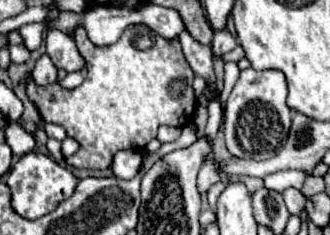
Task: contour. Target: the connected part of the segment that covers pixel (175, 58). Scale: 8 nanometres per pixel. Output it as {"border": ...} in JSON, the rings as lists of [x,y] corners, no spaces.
{"border":[[[132,25],[126,27],[122,37],[110,47],[96,47],[90,43],[84,27],[76,27],[74,41],[78,45],[80,55],[86,61],[86,79],[76,89],[64,89],[60,83],[52,83],[50,87],[38,87],[32,79],[26,79],[26,95],[38,107],[44,123],[62,125],[68,137],[78,139],[80,149],[66,159],[70,167],[86,167],[86,169],[108,169],[110,159],[120,149],[144,149],[154,137],[160,125],[182,127],[192,121],[196,109],[196,97],[192,91],[192,67],[182,55],[180,43],[166,41],[156,35],[148,25]]]}

